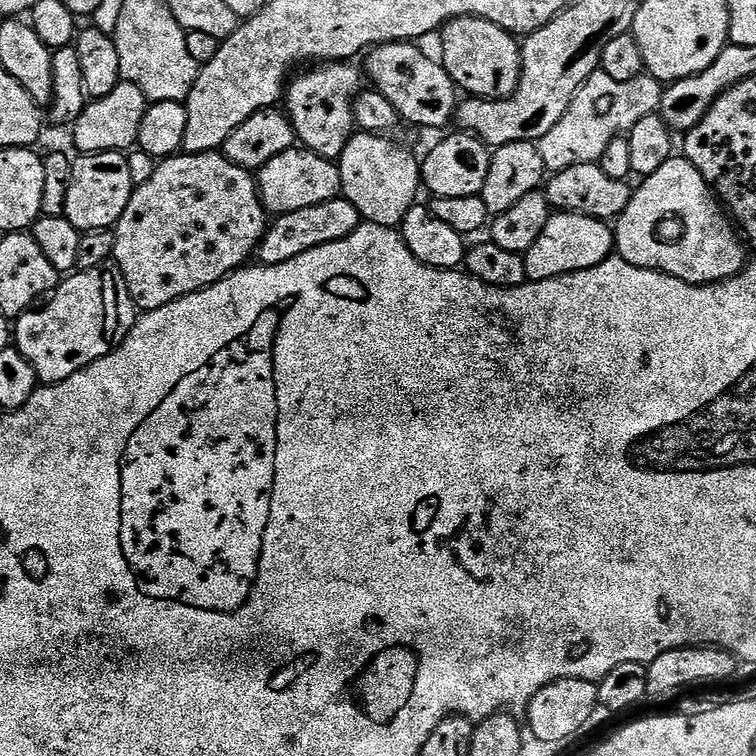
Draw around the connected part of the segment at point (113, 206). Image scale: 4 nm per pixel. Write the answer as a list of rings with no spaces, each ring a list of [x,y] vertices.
[[[89,152],[72,161],[70,190],[66,190],[63,216],[80,231],[97,232],[103,228],[115,229],[130,202],[134,185],[130,178],[128,157],[122,152]]]

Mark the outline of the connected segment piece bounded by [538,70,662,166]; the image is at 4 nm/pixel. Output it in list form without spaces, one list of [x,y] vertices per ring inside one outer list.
[[[595,72],[574,94],[562,122],[538,141],[542,162],[546,166],[569,164],[595,164],[606,154],[606,146],[621,134],[632,131],[642,118],[653,115],[659,109],[662,85],[653,76],[642,75],[630,82],[614,82],[610,74]]]

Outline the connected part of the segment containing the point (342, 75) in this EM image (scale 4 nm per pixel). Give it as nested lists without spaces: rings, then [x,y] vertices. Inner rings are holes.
[[[328,62],[325,63],[323,66],[313,67],[316,68],[313,70],[313,72],[301,71],[299,73],[299,75],[301,74],[301,76],[298,77],[299,75],[297,75],[295,79],[293,79],[291,83],[287,85],[286,88],[286,105],[288,104],[288,108],[286,107],[286,115],[288,119],[292,122],[292,129],[296,132],[297,141],[299,141],[299,143],[303,145],[303,147],[310,149],[311,152],[313,152],[314,154],[318,154],[319,156],[321,156],[322,158],[326,158],[327,160],[339,161],[342,150],[346,146],[346,142],[350,139],[350,137],[352,137],[352,135],[354,135],[354,129],[356,128],[356,119],[354,118],[354,114],[352,113],[352,106],[362,88],[362,85],[360,85],[360,76],[362,80],[362,72],[361,69],[359,72],[358,69],[351,68],[352,66],[353,65],[348,62]]]

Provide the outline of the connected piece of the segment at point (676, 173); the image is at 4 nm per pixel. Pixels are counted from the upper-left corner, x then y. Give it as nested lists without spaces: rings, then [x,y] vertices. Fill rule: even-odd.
[[[670,159],[639,183],[626,210],[614,221],[619,259],[633,268],[664,272],[687,284],[717,284],[744,271],[745,245],[713,189],[690,161]]]

